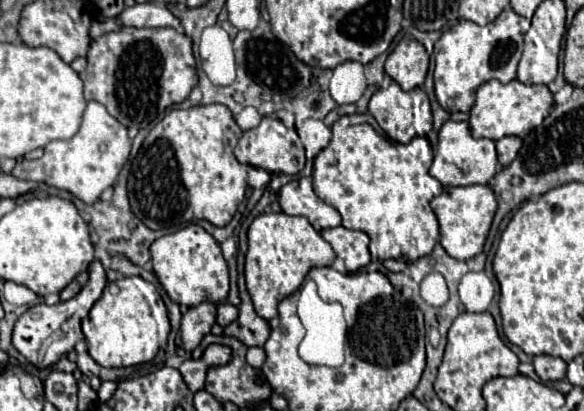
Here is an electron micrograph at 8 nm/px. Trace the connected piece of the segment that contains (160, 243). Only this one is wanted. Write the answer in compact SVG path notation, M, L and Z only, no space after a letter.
M198 224L166 234L152 242L150 258L156 278L172 302L196 306L200 302L220 302L228 296L228 266L218 242Z

